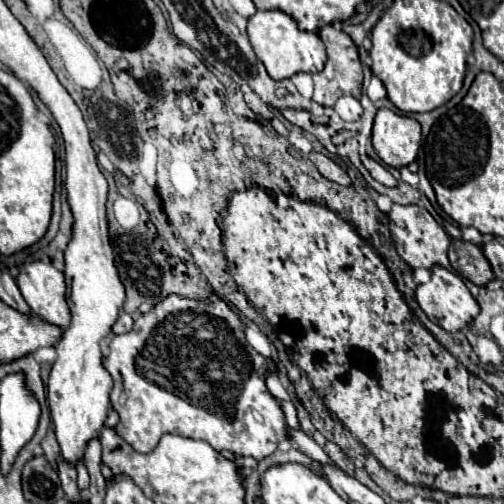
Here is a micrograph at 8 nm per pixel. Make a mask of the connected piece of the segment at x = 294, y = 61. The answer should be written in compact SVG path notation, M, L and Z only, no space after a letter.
M281 10L255 12L249 18L247 32L249 32L249 40L251 40L251 46L257 54L257 58L265 64L269 76L275 80L291 78L297 72L315 74L315 72L321 72L325 66L327 54L325 54L325 46L323 46L321 38L313 32L299 30L295 20Z

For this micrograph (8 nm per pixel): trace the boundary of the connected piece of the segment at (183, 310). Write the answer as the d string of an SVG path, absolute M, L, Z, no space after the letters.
M169 294L139 316L131 332L111 336L109 350L103 364L115 378L111 404L121 416L115 430L137 452L153 452L163 434L177 434L205 440L217 452L231 450L239 456L263 460L287 438L285 414L279 400L267 388L267 378L277 374L277 364L249 346L241 316L217 294L199 300Z

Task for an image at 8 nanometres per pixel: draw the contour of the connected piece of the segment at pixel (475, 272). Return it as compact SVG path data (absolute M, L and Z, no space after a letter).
M461 238L451 240L449 262L455 272L459 272L463 278L471 280L477 286L485 286L487 282L491 282L495 278L491 264L487 262L479 244L465 242Z

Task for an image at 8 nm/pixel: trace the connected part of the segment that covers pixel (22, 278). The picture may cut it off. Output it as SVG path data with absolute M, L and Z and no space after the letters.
M29 262L19 268L17 286L29 308L45 322L67 330L71 314L65 302L63 272L55 270L51 262Z

